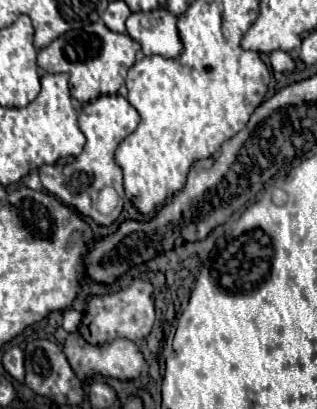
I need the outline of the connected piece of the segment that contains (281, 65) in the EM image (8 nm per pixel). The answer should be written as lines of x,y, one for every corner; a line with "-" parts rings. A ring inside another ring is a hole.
286,51
272,53
270,55
270,65
278,73
294,73
296,71
296,63
294,63
294,59

